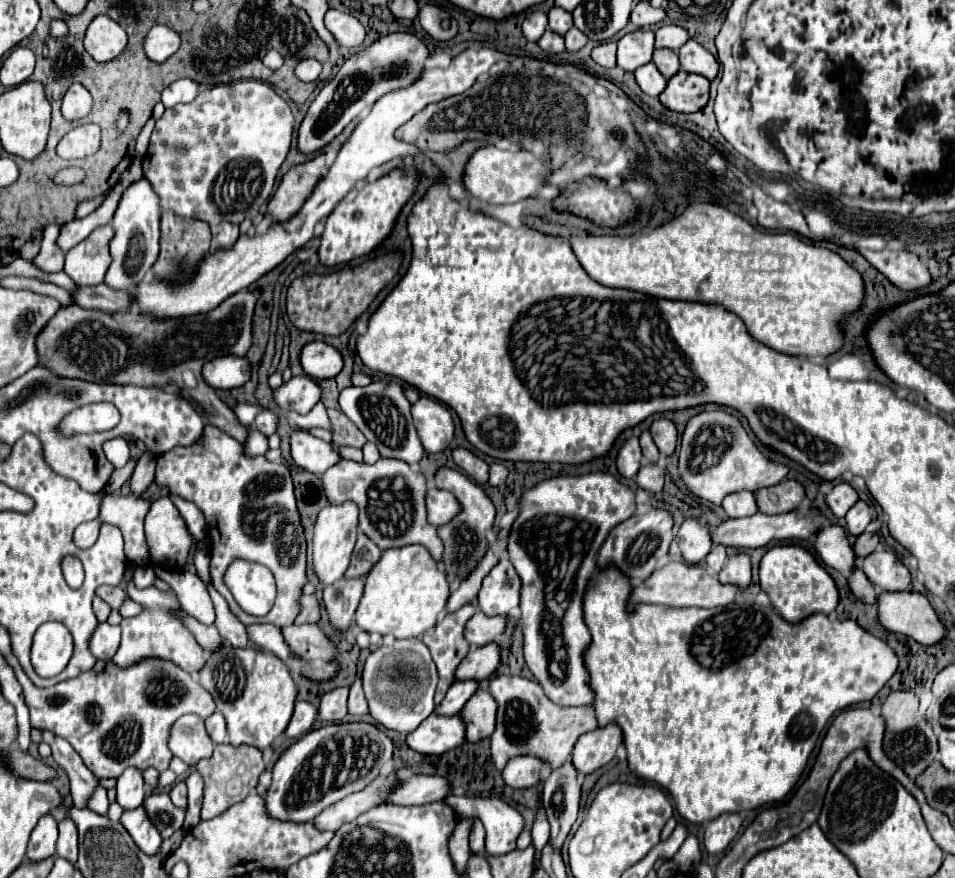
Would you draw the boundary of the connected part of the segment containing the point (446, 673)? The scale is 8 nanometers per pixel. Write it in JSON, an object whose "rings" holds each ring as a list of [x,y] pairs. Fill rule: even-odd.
{"rings":[[[461,606],[461,610],[453,614],[445,614],[443,620],[437,622],[433,630],[423,636],[425,646],[431,650],[431,656],[439,670],[439,686],[435,692],[435,704],[441,704],[441,698],[447,694],[451,684],[455,682],[453,674],[461,660],[471,650],[469,642],[465,642],[465,622],[475,614],[475,606]]]}

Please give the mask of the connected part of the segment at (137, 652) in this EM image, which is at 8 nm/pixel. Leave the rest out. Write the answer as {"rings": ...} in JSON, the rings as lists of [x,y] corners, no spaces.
{"rings":[[[121,582],[119,584],[135,602],[145,606],[145,612],[133,616],[133,618],[123,618],[121,628],[123,628],[123,636],[121,636],[121,646],[117,650],[117,654],[113,656],[113,662],[117,666],[131,666],[135,662],[139,662],[141,658],[147,656],[157,656],[157,658],[167,658],[173,660],[175,664],[179,664],[183,670],[187,670],[189,674],[199,672],[207,660],[205,650],[195,642],[195,636],[181,624],[181,620],[177,616],[171,614],[171,610],[179,608],[179,602],[175,598],[175,594],[165,594],[161,590],[157,590],[155,586],[145,588],[145,590],[137,590],[133,582]]]}

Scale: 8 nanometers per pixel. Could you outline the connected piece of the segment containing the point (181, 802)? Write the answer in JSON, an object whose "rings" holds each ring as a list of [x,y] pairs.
{"rings":[[[181,780],[181,782],[175,782],[175,784],[173,784],[173,788],[171,788],[169,796],[171,796],[171,800],[173,800],[173,804],[175,804],[175,806],[181,806],[181,808],[185,808],[185,806],[187,806],[185,790],[187,790],[187,786],[185,786],[185,782],[183,782],[183,780]]]}

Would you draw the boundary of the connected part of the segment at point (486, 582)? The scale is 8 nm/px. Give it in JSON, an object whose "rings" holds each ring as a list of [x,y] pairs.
{"rings":[[[503,560],[483,578],[483,586],[477,594],[477,604],[487,616],[509,614],[519,606],[519,590],[521,580],[513,564],[509,560]]]}

